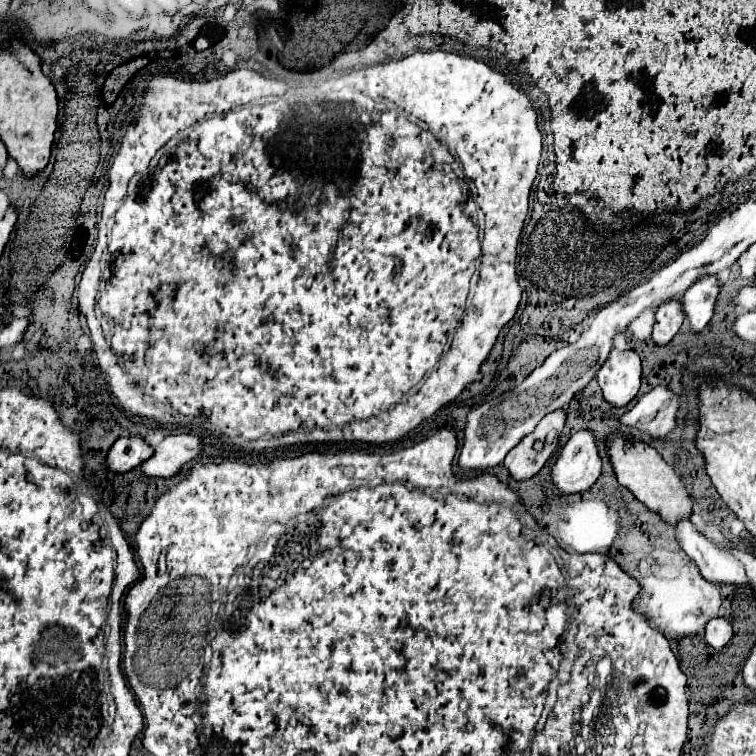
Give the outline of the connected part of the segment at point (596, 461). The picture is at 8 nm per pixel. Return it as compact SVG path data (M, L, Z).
M575 432L551 468L551 482L561 496L589 490L601 474L601 458L591 432Z

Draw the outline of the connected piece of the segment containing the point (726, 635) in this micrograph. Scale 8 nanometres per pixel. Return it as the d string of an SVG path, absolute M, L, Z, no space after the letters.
M713 618L707 622L705 626L705 640L709 646L713 646L715 650L723 648L733 636L733 630L731 630L731 624L725 620L725 618Z

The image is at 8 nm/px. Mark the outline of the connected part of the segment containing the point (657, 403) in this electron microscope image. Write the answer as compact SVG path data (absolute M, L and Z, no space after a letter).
M657 386L637 400L635 408L621 418L621 424L639 428L651 438L663 438L675 428L677 410L679 396L667 386Z

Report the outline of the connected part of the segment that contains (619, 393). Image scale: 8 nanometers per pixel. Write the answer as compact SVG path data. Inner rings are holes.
M611 350L605 364L597 372L603 396L613 406L625 406L637 396L641 382L641 358L635 350Z

